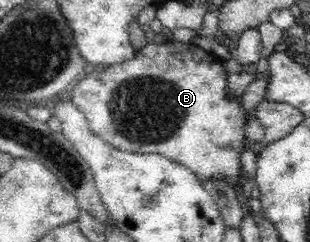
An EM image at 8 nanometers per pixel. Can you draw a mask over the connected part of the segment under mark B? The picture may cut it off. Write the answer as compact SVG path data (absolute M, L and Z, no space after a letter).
M168 39L164 45L156 46L150 40L150 44L132 55L130 60L108 66L102 72L82 75L73 90L71 102L86 117L92 132L108 144L131 153L160 153L190 168L202 180L222 177L235 186L241 175L239 156L244 123L241 106L227 99L228 74L222 63L193 43L180 45Z

